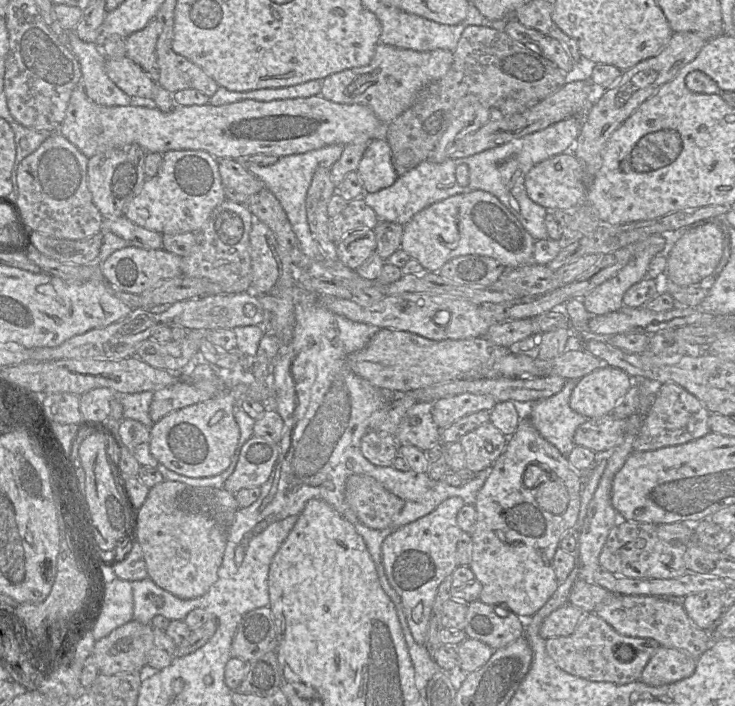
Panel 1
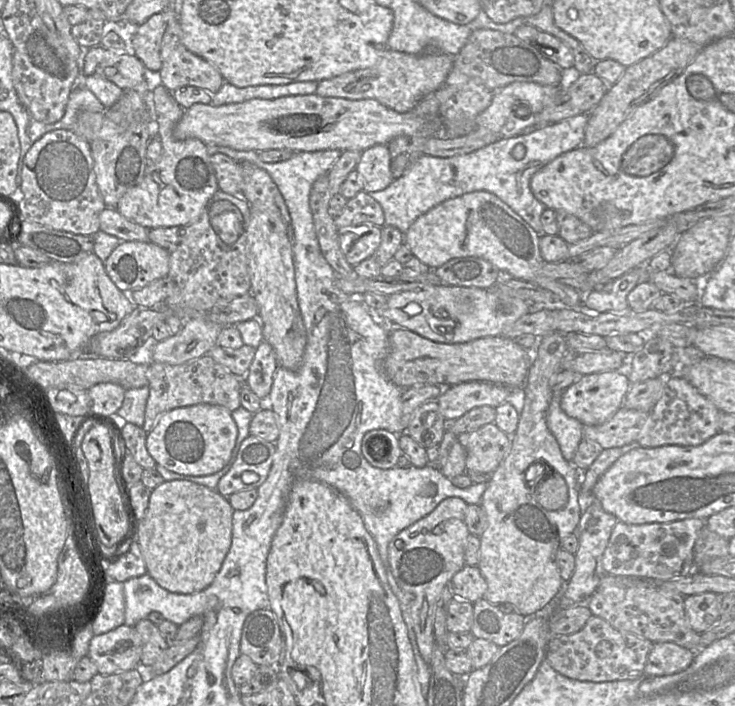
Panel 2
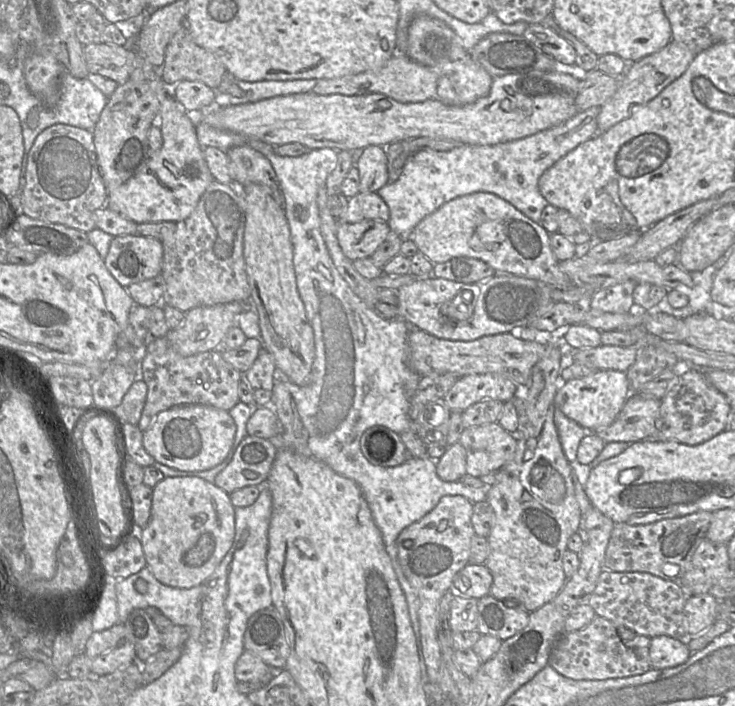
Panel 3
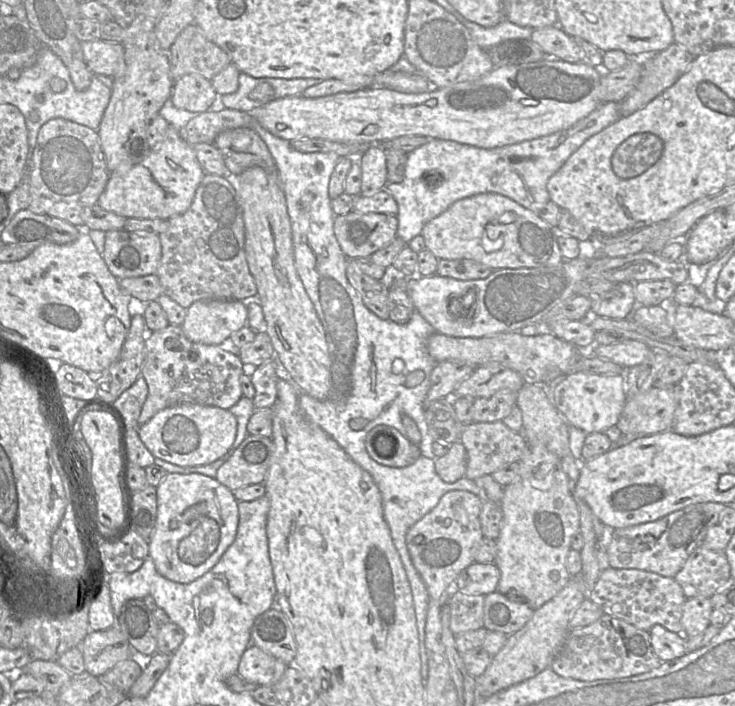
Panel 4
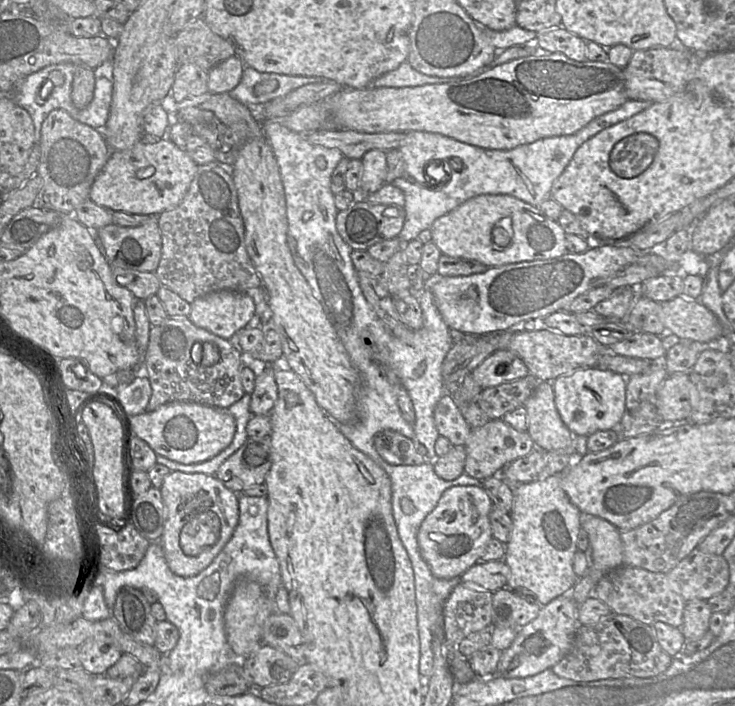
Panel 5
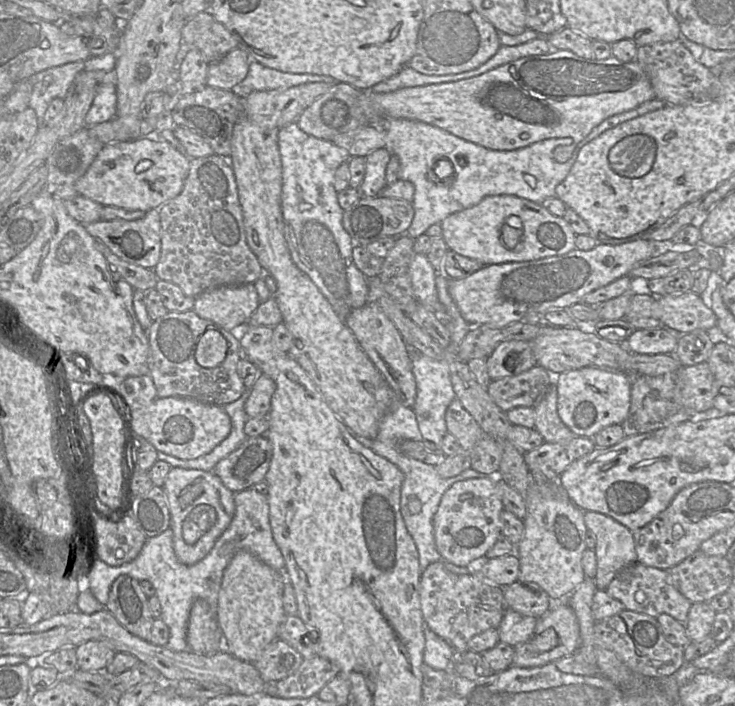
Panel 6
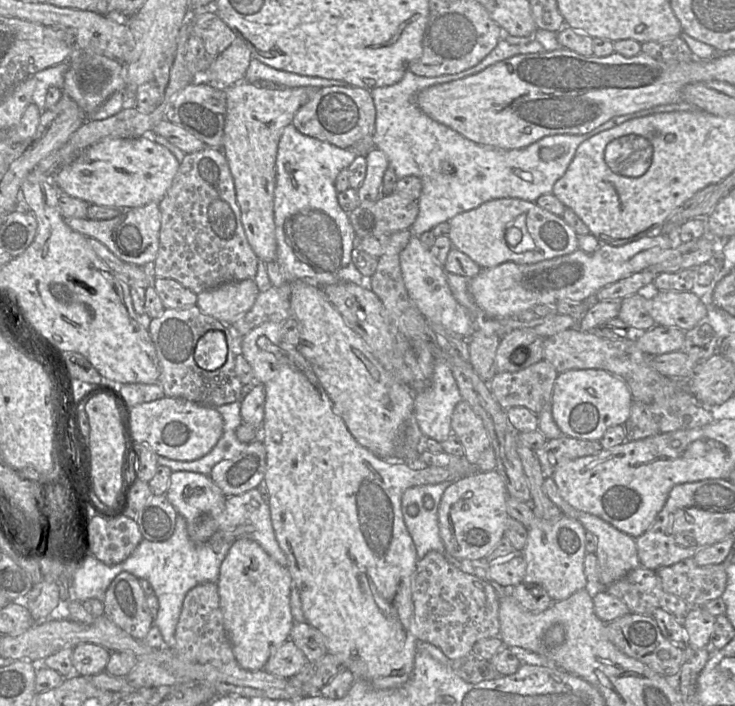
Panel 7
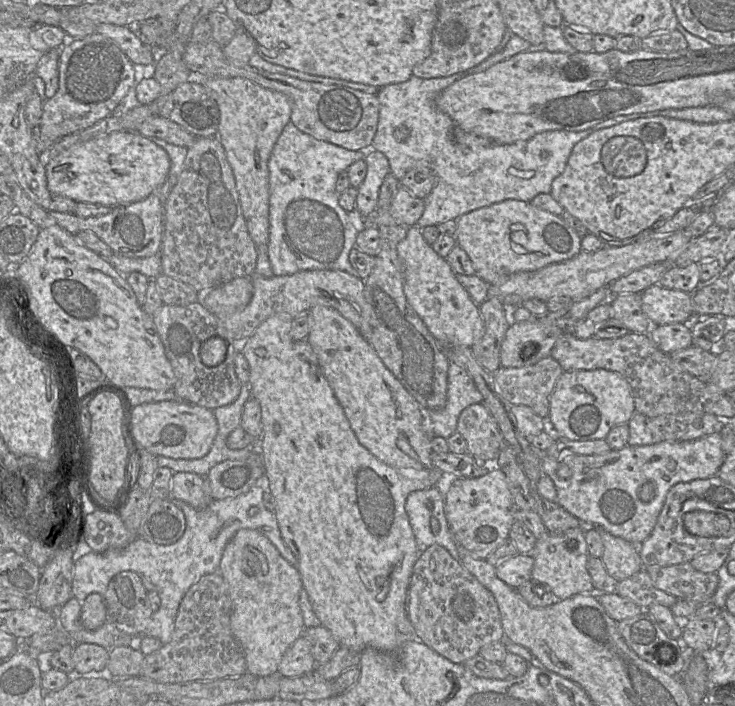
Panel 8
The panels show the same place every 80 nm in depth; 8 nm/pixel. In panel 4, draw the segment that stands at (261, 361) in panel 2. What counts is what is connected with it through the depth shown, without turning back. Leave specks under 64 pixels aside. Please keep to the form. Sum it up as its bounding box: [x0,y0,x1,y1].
[250,359,277,409]

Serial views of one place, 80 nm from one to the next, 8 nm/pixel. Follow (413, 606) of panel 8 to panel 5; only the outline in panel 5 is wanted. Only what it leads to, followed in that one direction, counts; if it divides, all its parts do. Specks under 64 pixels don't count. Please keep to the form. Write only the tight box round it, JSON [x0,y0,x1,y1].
[443,584,493,646]

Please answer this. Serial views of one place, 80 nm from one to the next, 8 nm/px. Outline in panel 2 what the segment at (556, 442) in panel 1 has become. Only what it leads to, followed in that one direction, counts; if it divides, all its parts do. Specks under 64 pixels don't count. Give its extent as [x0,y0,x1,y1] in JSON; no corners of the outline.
[546,393,584,463]

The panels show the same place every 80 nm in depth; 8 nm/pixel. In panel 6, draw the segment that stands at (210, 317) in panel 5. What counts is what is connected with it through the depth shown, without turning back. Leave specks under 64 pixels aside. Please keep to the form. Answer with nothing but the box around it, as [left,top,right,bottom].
[193,283,259,331]

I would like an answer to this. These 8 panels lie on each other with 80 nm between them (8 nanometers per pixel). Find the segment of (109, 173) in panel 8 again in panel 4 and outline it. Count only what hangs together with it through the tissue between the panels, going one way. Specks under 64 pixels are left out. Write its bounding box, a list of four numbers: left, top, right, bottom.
[97,124,205,220]

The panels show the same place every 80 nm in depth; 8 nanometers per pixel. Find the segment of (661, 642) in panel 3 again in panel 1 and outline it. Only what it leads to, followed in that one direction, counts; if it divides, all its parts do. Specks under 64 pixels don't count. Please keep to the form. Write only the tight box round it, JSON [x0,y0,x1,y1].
[640,646,697,686]

